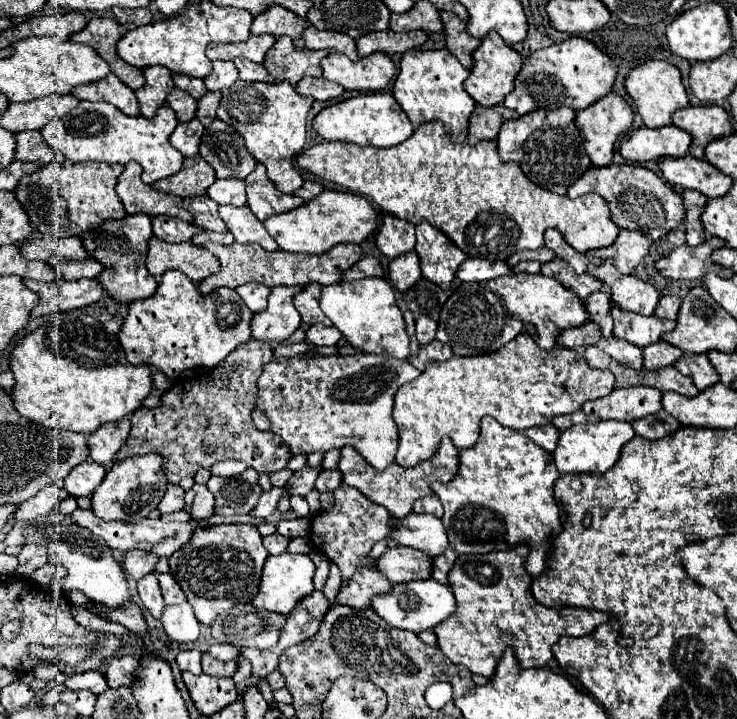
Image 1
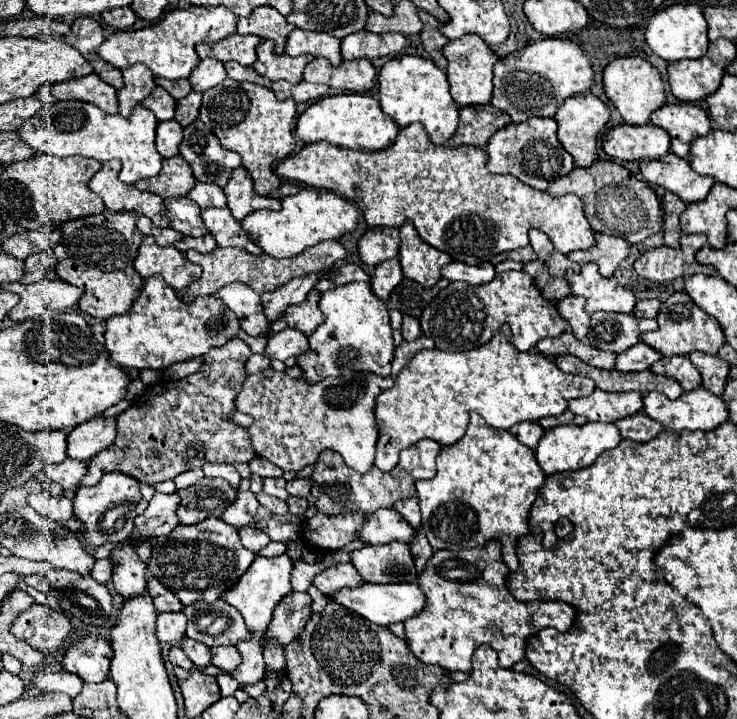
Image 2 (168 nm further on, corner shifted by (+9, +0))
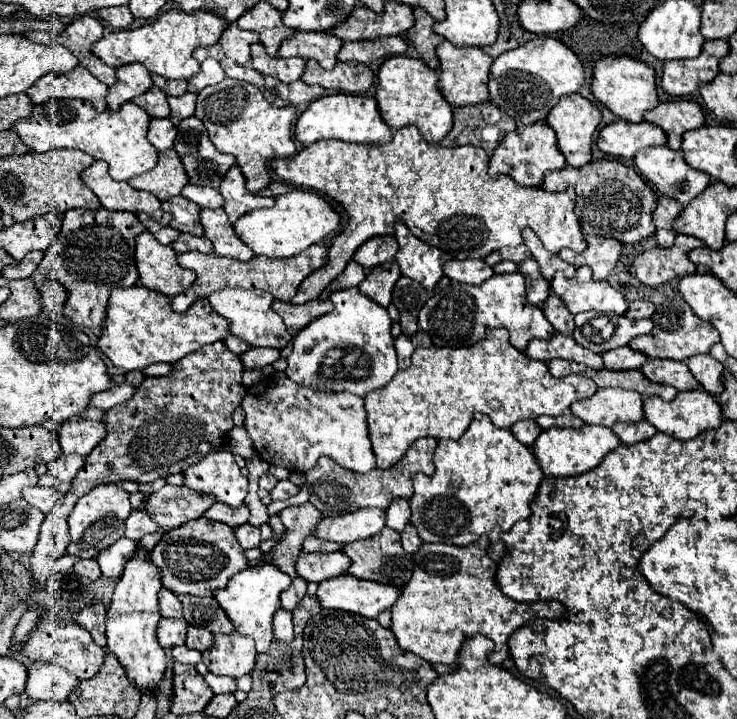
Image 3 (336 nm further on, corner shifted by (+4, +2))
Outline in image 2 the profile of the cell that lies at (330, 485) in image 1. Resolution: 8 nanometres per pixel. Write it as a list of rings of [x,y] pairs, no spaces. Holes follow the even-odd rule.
[[[297,477],[297,479],[287,483],[287,489],[295,497],[309,497],[313,485],[315,485],[315,481],[311,477]]]

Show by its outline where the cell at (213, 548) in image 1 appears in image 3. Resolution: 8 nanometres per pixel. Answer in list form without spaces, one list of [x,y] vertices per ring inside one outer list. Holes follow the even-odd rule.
[[[206,517],[188,521],[176,529],[170,529],[162,535],[160,543],[152,549],[150,559],[156,567],[162,569],[162,583],[176,595],[198,595],[208,597],[214,591],[226,587],[228,579],[238,571],[248,567],[244,549],[234,537],[234,529],[220,525]]]

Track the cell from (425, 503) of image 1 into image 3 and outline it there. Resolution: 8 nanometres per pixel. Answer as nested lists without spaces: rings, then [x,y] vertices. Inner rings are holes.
[[[394,499],[390,503],[390,507],[386,509],[386,525],[396,529],[396,531],[402,531],[408,525],[408,519],[410,519],[410,505],[408,505],[408,501]]]

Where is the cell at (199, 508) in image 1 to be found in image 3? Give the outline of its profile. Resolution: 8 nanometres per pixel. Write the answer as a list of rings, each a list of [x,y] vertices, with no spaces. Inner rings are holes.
[[[136,509],[130,513],[130,517],[128,517],[128,521],[124,521],[124,525],[126,525],[124,537],[134,539],[134,541],[140,541],[146,533],[158,531],[158,525],[148,517],[148,513],[136,511]]]

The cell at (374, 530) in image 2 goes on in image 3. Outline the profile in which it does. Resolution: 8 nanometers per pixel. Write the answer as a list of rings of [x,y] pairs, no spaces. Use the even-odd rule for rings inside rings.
[[[360,509],[356,513],[344,513],[336,517],[322,517],[314,527],[314,537],[322,541],[334,541],[340,545],[368,539],[384,527],[382,509]]]

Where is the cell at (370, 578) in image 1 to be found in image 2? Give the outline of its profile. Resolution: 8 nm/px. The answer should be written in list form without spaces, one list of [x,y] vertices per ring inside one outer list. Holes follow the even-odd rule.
[[[339,563],[333,565],[331,569],[319,573],[313,579],[313,585],[327,597],[333,597],[335,591],[343,589],[343,587],[359,587],[363,585],[363,579],[359,579],[359,573],[355,571],[355,567],[351,567],[351,563]]]

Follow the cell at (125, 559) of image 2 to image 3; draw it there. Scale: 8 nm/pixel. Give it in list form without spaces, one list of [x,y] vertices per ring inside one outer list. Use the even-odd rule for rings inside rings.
[[[120,539],[116,541],[114,545],[110,545],[108,549],[100,551],[96,561],[100,565],[100,571],[104,577],[114,577],[118,579],[122,575],[122,569],[126,565],[126,561],[134,555],[138,547],[138,541],[132,541],[132,539]]]

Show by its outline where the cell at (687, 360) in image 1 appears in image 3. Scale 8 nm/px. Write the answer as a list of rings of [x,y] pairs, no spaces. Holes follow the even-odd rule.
[[[648,359],[640,371],[646,379],[660,383],[660,385],[672,385],[678,391],[690,391],[700,389],[700,383],[692,377],[690,369],[682,361],[670,361],[670,359]]]

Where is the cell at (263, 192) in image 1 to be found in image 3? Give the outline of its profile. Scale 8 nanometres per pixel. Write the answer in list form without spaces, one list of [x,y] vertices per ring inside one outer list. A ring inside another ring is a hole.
[[[232,165],[232,169],[228,169],[218,191],[224,197],[222,209],[226,211],[230,223],[234,223],[244,213],[250,213],[250,211],[260,209],[260,207],[272,207],[274,205],[272,197],[260,197],[260,195],[254,195],[246,189],[246,179],[244,179],[238,165]]]

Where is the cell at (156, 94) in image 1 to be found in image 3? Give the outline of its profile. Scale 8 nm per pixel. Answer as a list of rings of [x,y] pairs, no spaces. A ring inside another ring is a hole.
[[[134,63],[134,65],[122,65],[120,69],[116,69],[116,85],[108,87],[108,109],[116,111],[120,109],[122,103],[142,95],[148,87],[152,85],[150,73],[148,69],[144,69],[144,65]]]

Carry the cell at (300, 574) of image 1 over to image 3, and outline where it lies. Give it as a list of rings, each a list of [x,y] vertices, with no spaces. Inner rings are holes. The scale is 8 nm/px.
[[[258,565],[258,567],[250,567],[246,571],[236,573],[236,577],[232,577],[232,581],[228,581],[228,585],[220,591],[214,593],[214,599],[218,601],[218,605],[228,613],[228,619],[232,621],[234,629],[242,635],[250,635],[256,641],[256,651],[264,653],[268,651],[268,645],[272,641],[272,615],[280,609],[280,591],[288,589],[292,583],[292,579],[282,573],[280,569],[276,569],[274,565]]]

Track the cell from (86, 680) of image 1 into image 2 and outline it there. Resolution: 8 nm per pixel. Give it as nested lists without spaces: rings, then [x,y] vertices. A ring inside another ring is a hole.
[[[63,669],[41,671],[33,677],[33,683],[43,693],[65,693],[71,699],[77,697],[83,687],[83,681],[79,679],[79,675],[71,675],[69,671],[63,671]]]

